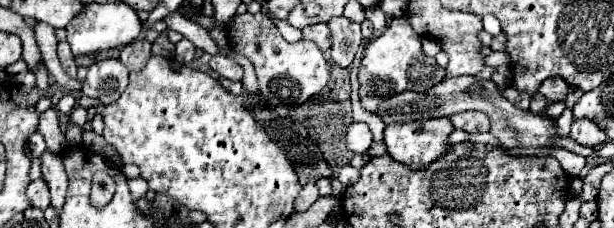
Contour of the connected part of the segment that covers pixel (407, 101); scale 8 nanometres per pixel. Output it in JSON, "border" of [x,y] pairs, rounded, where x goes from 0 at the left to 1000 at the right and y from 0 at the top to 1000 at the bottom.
{"border":[[[746,333],[746,342],[726,342],[707,386],[694,404],[651,404],[635,430],[632,456],[619,456],[612,482],[612,509],[625,526],[625,544],[655,544],[655,535],[674,535],[674,526],[697,526],[697,518],[720,518],[736,509],[746,491],[756,491],[756,474],[779,482],[798,509],[801,561],[798,579],[824,640],[824,649],[893,649],[906,614],[906,544],[896,526],[870,500],[853,491],[831,456],[801,351],[782,351],[775,333]]]}

